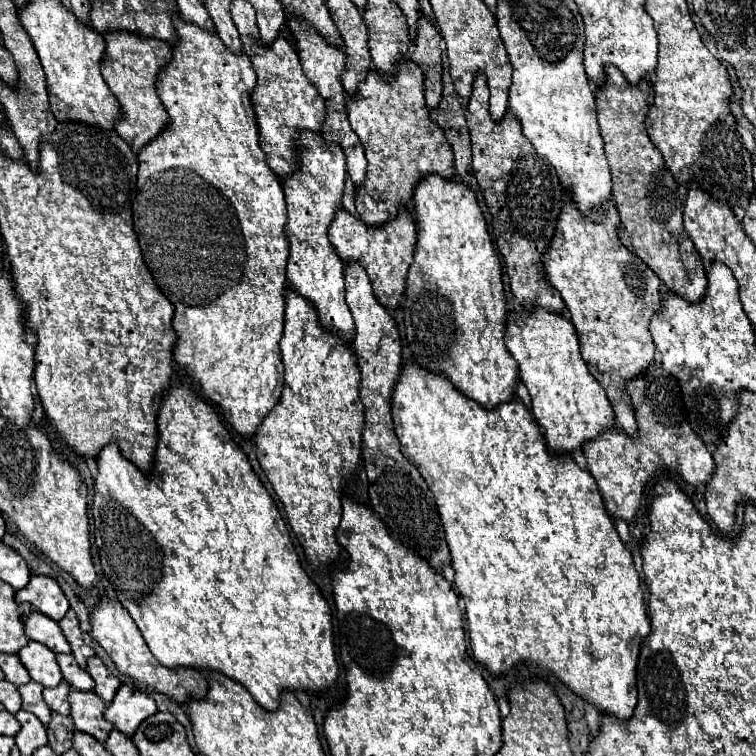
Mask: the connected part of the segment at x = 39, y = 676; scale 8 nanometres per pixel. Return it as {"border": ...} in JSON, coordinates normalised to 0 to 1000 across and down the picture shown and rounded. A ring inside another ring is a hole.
{"border":[[[38,849],[33,857],[25,860],[22,868],[30,873],[33,884],[38,886],[41,899],[57,905],[60,910],[73,910],[83,899],[73,865],[60,852]]]}

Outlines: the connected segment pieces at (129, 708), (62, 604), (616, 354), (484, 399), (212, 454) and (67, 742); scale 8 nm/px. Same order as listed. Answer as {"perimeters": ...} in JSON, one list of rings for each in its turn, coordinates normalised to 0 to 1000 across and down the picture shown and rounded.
{"perimeters":[[[[163,905],[139,939],[139,950],[163,971],[176,971],[181,960],[208,942],[205,926],[181,907]]],[[[41,762],[38,772],[20,786],[22,796],[38,796],[49,810],[78,820],[91,807],[91,794],[67,762]]],[[[747,257],[731,317],[716,339],[716,347],[721,349],[726,373],[747,397],[769,450],[771,476],[798,511],[816,561],[832,577],[840,577],[840,545],[827,519],[827,503],[840,500],[864,476],[866,455],[861,450],[858,423],[874,407],[874,381],[872,365],[819,320],[819,283],[808,262],[798,267],[795,280],[798,291],[779,291],[763,275],[761,265],[755,265],[755,257]]],[[[565,230],[557,235],[544,267],[552,291],[552,323],[546,336],[549,344],[538,362],[533,407],[538,463],[560,487],[586,492],[607,519],[649,542],[655,534],[681,526],[681,505],[687,503],[687,495],[684,479],[665,450],[671,407],[663,373],[663,349],[652,328],[642,286],[623,246],[615,246],[610,238],[583,235],[581,230]]],[[[237,505],[234,511],[226,511],[218,516],[210,548],[208,548],[208,593],[202,603],[202,619],[200,624],[187,624],[176,611],[171,611],[157,590],[152,585],[142,587],[128,601],[128,627],[126,627],[126,653],[120,667],[123,680],[123,709],[126,722],[131,728],[131,743],[136,751],[136,759],[144,765],[155,794],[165,802],[165,807],[173,812],[176,823],[187,833],[197,860],[202,868],[224,881],[253,881],[263,886],[287,886],[298,894],[313,899],[321,905],[332,921],[353,939],[364,939],[369,934],[369,918],[374,913],[393,913],[406,910],[411,915],[422,915],[427,910],[435,910],[446,899],[446,873],[443,873],[443,854],[440,854],[440,831],[438,831],[438,810],[433,794],[425,788],[422,778],[414,772],[414,767],[401,754],[396,735],[390,730],[390,722],[382,712],[382,701],[377,696],[377,688],[372,685],[372,677],[353,651],[353,646],[345,640],[340,627],[335,624],[327,601],[319,595],[319,590],[306,579],[300,563],[292,558],[284,537],[274,534],[266,524],[258,521],[245,505]]],[[[70,942],[70,952],[62,960],[62,971],[65,971],[65,987],[75,997],[86,997],[97,987],[97,968],[99,968],[97,952],[91,947]]]]}

